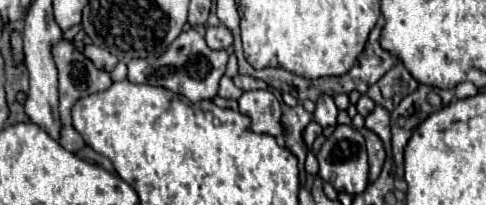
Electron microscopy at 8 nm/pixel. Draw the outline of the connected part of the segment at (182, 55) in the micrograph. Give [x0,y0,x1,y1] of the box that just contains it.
[128,29,228,101]

